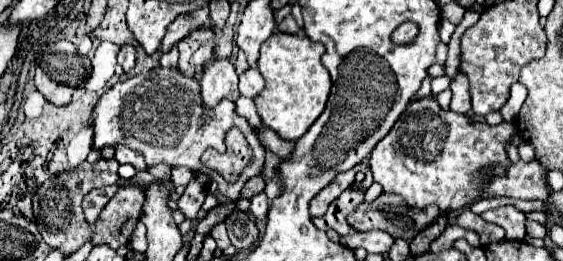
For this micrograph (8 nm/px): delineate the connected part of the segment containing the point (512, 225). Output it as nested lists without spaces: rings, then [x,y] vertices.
[[[500,206],[496,210],[488,210],[480,214],[486,222],[494,222],[506,230],[508,240],[522,240],[526,236],[524,228],[524,212],[520,212],[516,206]]]

